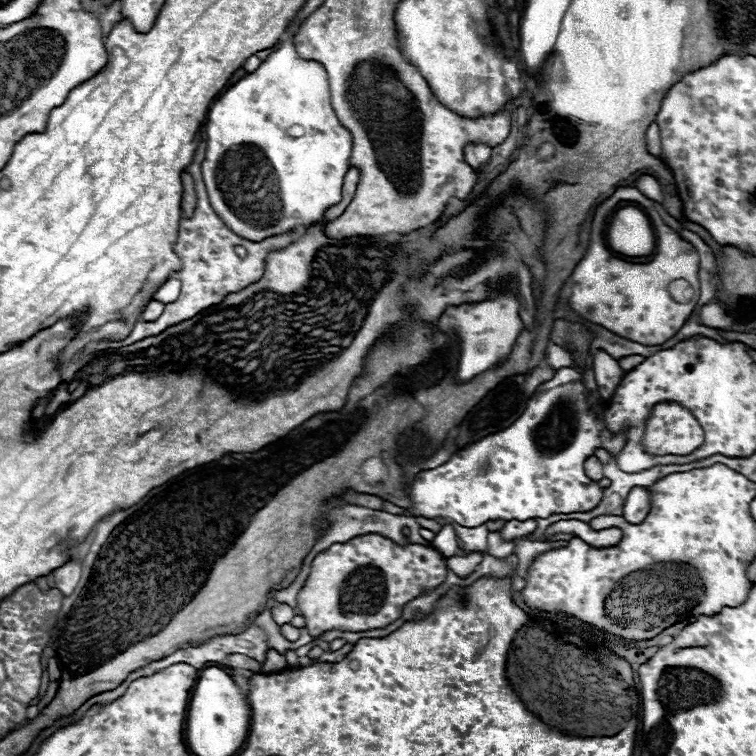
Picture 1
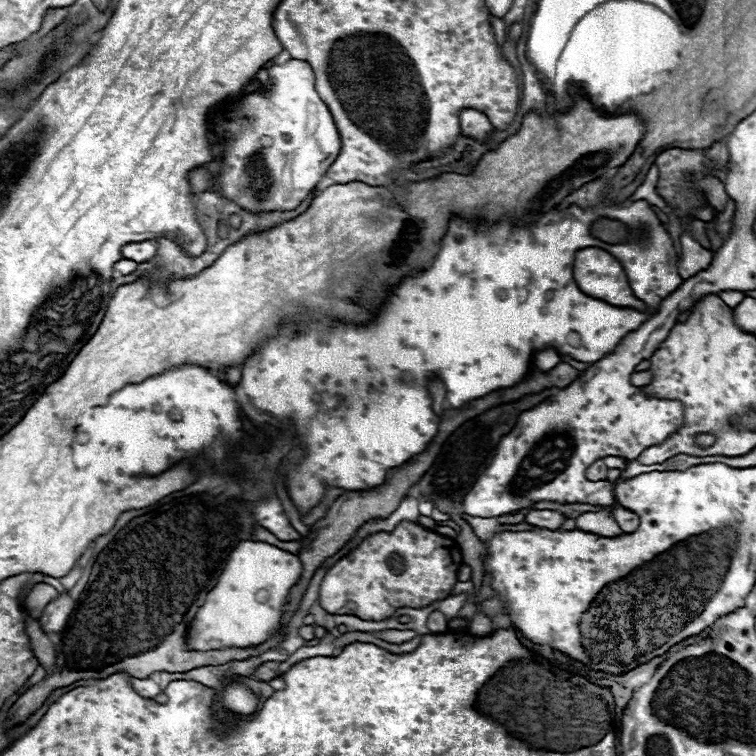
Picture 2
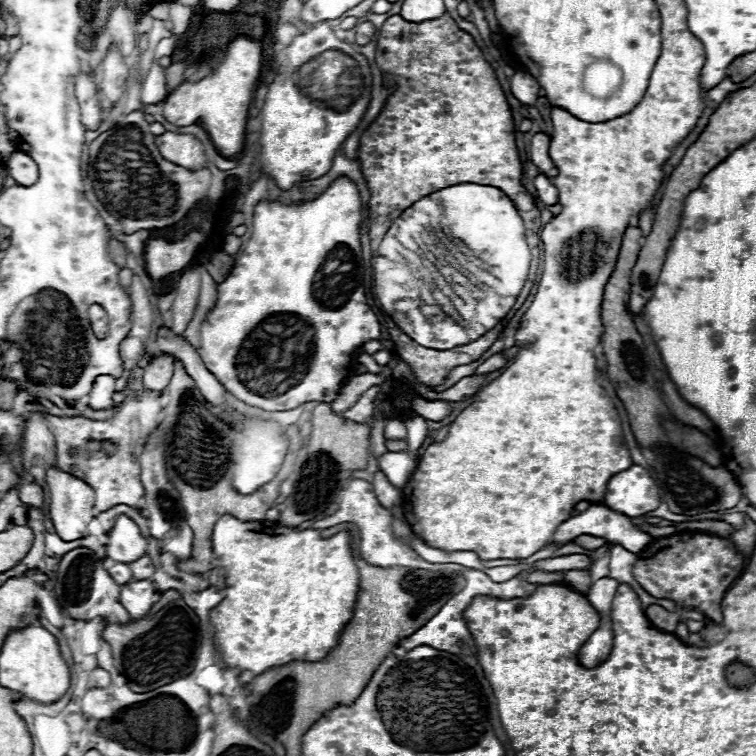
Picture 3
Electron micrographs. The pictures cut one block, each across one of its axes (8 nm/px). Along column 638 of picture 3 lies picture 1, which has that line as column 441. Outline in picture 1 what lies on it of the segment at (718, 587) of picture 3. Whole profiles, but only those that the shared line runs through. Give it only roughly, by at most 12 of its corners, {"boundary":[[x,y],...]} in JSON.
{"boundary":[[380,534],[314,558],[314,638],[384,628],[446,580],[438,550]]}

